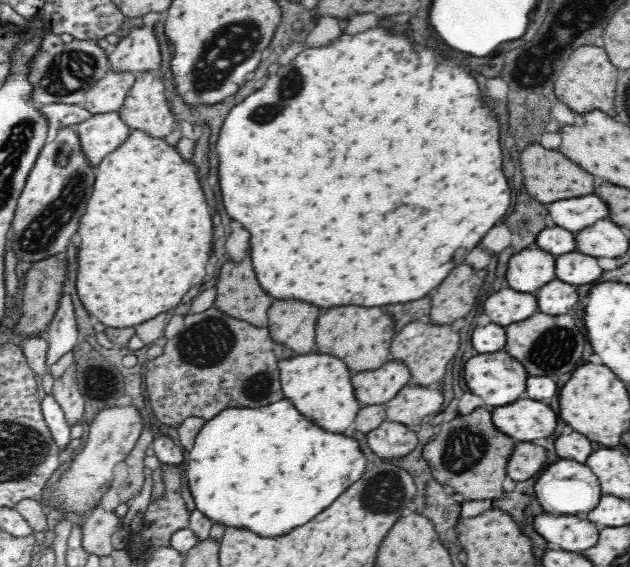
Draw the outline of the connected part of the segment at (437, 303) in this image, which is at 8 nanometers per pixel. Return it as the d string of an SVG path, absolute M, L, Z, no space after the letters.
M459 265L457 269L453 269L449 273L449 277L443 281L443 285L436 287L433 293L429 295L431 307L427 320L433 325L445 325L453 323L459 317L465 317L475 307L477 293L479 293L479 289L483 285L485 275L487 275L485 269L475 271L469 265Z

